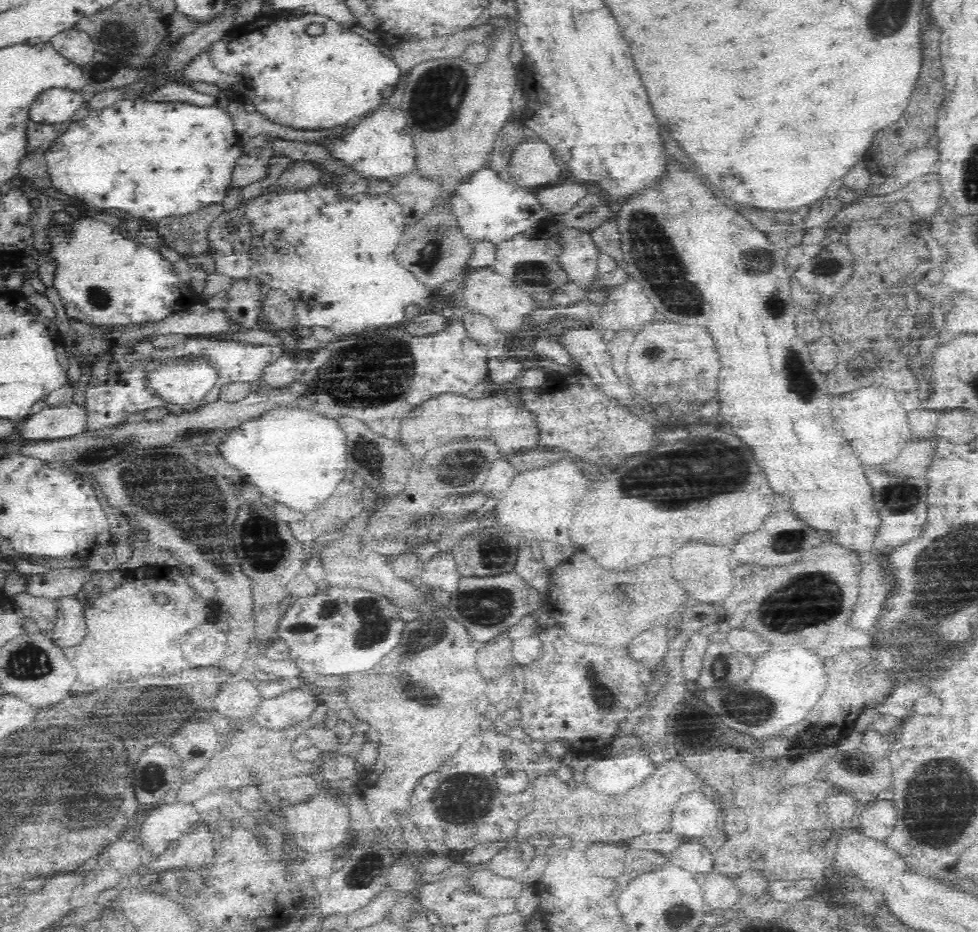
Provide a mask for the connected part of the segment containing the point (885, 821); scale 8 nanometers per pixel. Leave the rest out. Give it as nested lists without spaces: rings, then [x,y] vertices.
[[[891,800],[870,801],[858,807],[860,828],[872,840],[886,840],[896,824],[896,809]]]

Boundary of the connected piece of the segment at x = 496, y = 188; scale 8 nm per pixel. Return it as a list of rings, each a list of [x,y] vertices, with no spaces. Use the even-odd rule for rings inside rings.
[[[486,165],[460,182],[460,186],[454,188],[449,202],[452,202],[452,211],[464,234],[468,232],[472,240],[488,238],[494,244],[509,240],[528,228],[538,226],[543,219],[550,218],[538,204],[536,196],[516,183],[502,182],[502,179]]]

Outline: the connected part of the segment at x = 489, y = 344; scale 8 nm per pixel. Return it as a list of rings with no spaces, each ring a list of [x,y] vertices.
[[[466,310],[466,314],[462,314],[459,319],[464,322],[468,338],[486,346],[490,352],[490,358],[506,356],[508,352],[508,350],[504,350],[506,348],[504,344],[507,344],[507,340],[504,338],[506,334],[500,334],[500,331],[496,332],[496,327],[487,316]]]

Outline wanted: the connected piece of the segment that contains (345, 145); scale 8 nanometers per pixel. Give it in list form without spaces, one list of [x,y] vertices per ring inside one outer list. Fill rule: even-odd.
[[[382,104],[374,112],[370,112],[366,118],[362,118],[356,128],[350,132],[352,136],[334,144],[334,140],[322,140],[331,153],[354,170],[360,171],[364,176],[374,178],[388,178],[394,174],[406,174],[414,168],[414,152],[412,152],[412,136],[400,136],[406,130],[406,116],[398,106],[386,106]],[[330,142],[330,144],[328,144]]]

